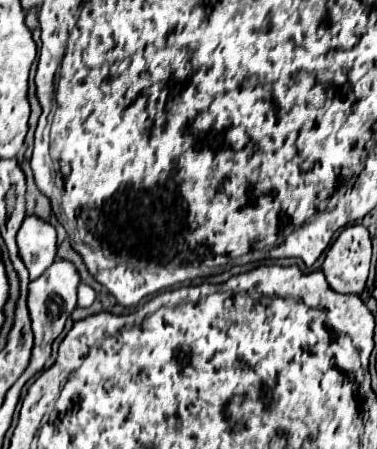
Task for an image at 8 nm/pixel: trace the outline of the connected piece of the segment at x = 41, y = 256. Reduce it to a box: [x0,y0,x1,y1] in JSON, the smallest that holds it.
[17,216,57,278]

